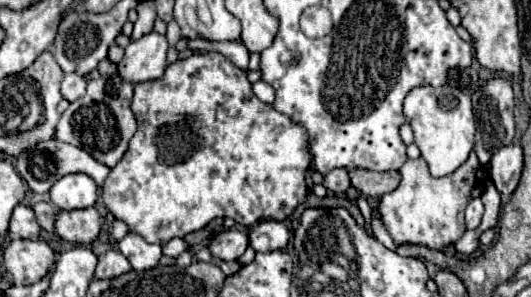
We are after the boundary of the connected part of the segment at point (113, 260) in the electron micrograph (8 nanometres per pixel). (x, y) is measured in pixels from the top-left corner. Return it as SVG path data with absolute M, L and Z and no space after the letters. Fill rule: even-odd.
M110 250L98 258L96 278L98 280L112 280L112 278L118 278L130 270L132 270L130 262L118 250Z

